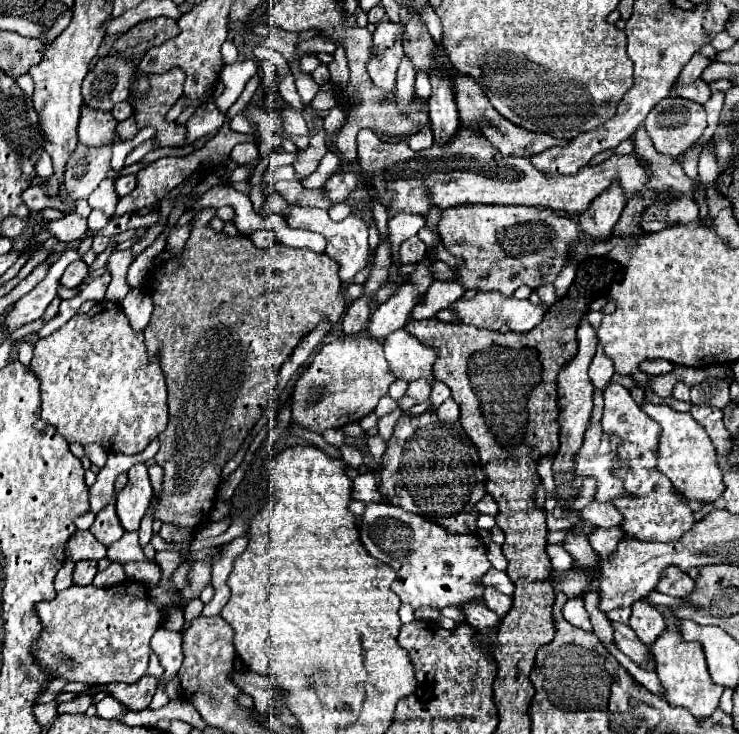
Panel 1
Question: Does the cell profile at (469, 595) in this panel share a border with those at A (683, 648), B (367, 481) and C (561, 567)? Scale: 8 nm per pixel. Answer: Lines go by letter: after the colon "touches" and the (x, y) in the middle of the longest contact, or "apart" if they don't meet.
A: apart
B: touches (376, 501)
C: apart

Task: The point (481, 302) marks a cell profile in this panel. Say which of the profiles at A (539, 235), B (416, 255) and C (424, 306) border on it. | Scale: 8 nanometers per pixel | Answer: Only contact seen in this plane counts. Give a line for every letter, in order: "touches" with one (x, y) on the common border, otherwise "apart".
A: touches (496, 291)
B: apart
C: touches (454, 301)

